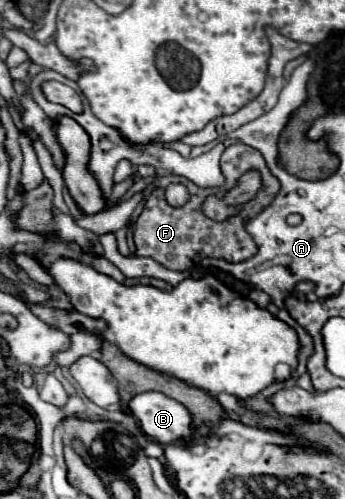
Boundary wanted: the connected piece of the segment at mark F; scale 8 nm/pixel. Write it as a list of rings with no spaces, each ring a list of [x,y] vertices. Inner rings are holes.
[[[165,175],[163,179],[157,179],[155,191],[147,199],[143,213],[139,215],[139,219],[133,225],[133,239],[135,239],[135,247],[137,247],[135,255],[151,257],[151,259],[159,261],[161,265],[165,265],[167,269],[175,269],[175,271],[185,271],[193,265],[193,261],[199,261],[203,257],[225,259],[231,263],[241,263],[241,261],[247,261],[249,257],[253,257],[257,253],[257,245],[251,239],[251,235],[247,231],[243,231],[243,223],[245,223],[243,207],[239,209],[237,215],[229,217],[223,223],[213,221],[213,219],[205,217],[201,211],[203,201],[211,193],[223,195],[223,191],[219,191],[219,187],[201,189],[195,183],[191,183],[189,179],[183,179],[177,175]],[[169,183],[183,183],[189,189],[191,199],[187,205],[177,207],[177,209],[169,207],[169,203],[165,201],[165,187]]]

